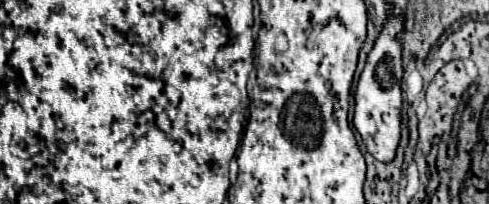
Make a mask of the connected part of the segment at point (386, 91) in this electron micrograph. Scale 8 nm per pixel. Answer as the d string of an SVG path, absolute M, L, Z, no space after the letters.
M400 16L388 18L382 34L378 36L372 52L368 54L366 68L358 80L354 102L354 126L362 136L368 152L380 162L392 162L396 156L396 148L400 142L400 122L402 122L402 46L398 42L398 34L404 26Z

